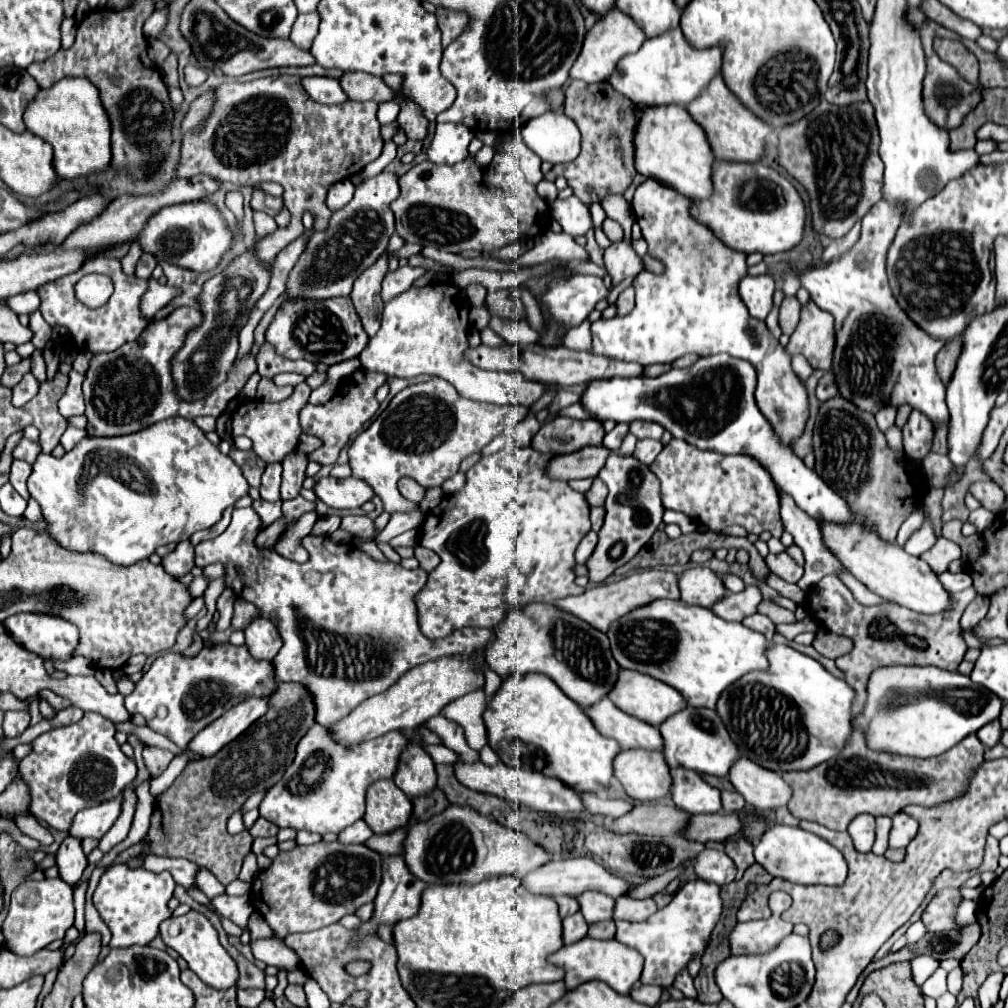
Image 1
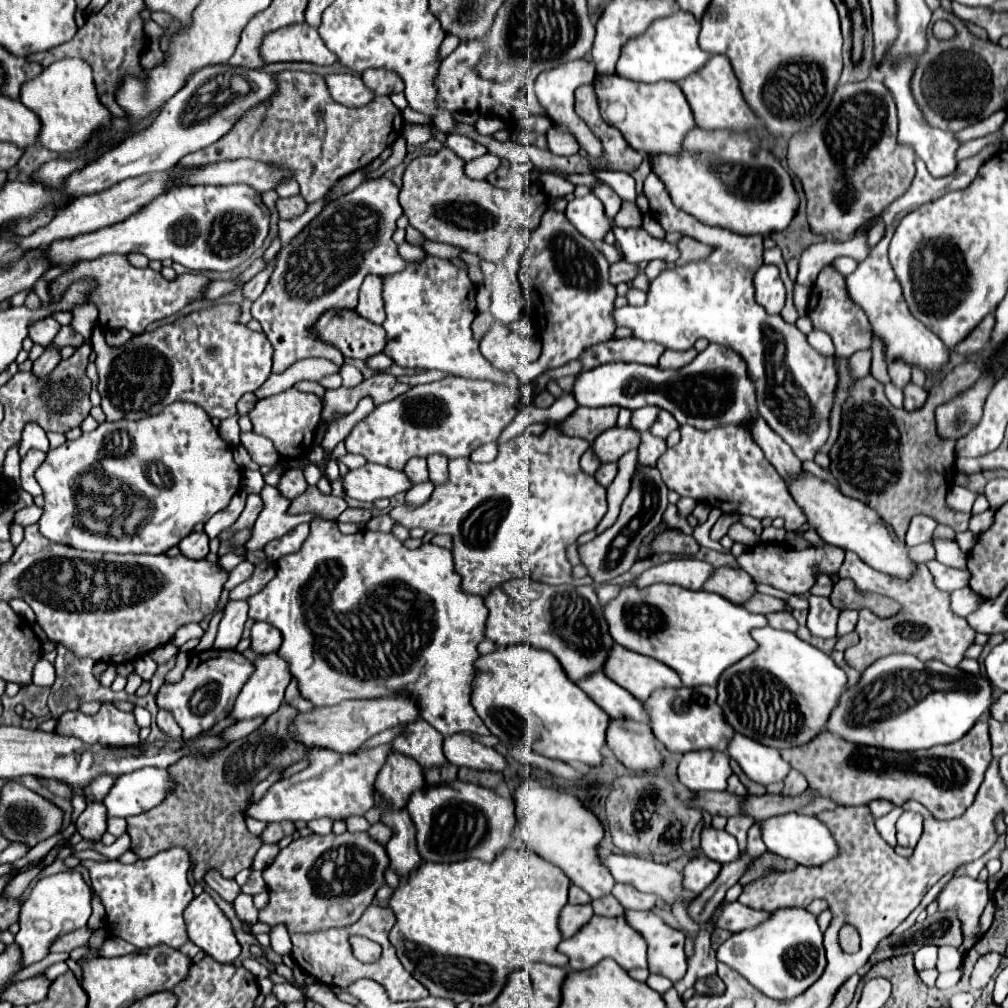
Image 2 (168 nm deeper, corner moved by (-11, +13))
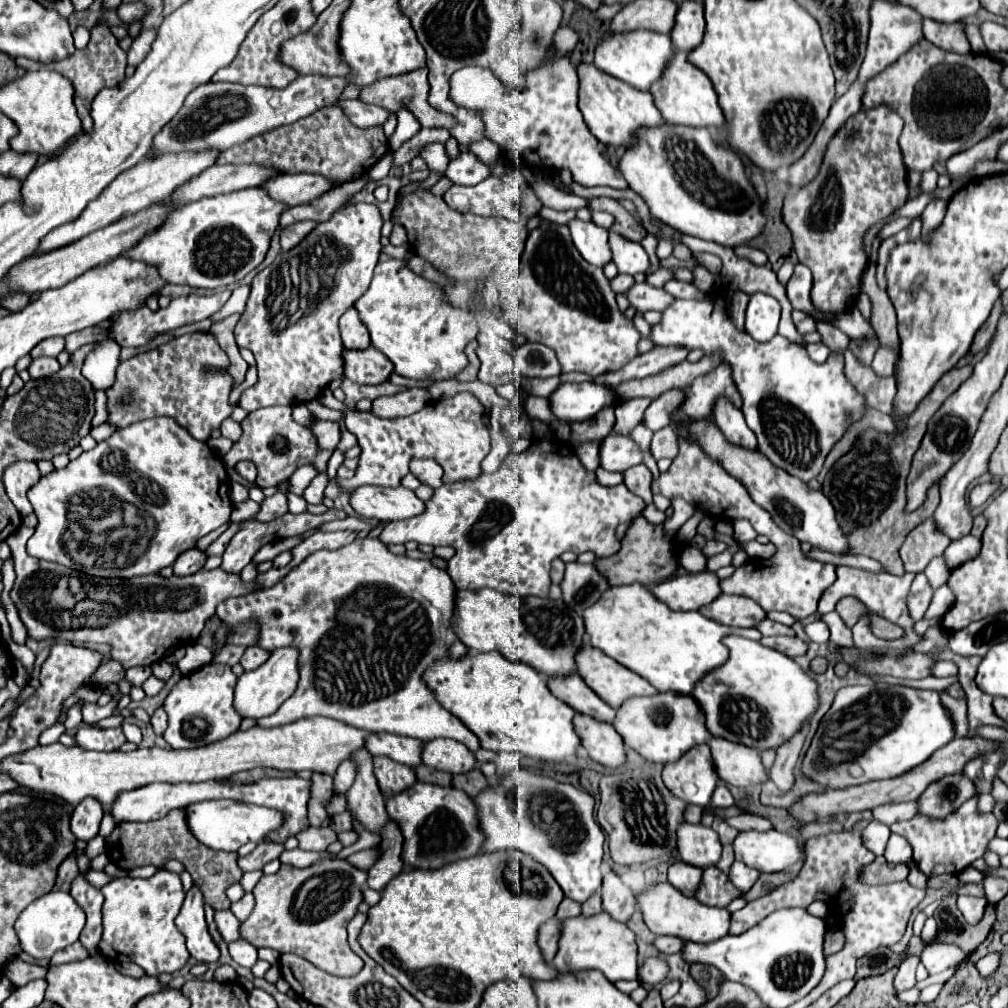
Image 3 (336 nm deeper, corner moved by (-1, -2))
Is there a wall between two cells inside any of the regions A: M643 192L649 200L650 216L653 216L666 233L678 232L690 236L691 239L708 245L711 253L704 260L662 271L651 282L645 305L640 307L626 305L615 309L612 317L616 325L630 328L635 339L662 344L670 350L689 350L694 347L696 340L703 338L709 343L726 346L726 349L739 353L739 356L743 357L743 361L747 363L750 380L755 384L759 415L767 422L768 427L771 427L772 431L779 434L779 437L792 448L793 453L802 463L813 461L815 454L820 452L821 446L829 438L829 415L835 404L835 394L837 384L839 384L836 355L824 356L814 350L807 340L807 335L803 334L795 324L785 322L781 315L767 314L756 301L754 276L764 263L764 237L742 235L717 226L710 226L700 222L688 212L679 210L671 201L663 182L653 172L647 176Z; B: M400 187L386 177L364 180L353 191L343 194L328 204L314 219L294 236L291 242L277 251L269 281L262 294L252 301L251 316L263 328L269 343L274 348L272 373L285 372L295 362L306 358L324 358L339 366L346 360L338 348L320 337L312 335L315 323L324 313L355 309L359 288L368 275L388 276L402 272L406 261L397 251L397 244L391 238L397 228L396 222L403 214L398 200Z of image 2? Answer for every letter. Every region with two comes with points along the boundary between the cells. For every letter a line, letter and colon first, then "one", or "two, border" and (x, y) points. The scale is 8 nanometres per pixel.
A: one
B: one

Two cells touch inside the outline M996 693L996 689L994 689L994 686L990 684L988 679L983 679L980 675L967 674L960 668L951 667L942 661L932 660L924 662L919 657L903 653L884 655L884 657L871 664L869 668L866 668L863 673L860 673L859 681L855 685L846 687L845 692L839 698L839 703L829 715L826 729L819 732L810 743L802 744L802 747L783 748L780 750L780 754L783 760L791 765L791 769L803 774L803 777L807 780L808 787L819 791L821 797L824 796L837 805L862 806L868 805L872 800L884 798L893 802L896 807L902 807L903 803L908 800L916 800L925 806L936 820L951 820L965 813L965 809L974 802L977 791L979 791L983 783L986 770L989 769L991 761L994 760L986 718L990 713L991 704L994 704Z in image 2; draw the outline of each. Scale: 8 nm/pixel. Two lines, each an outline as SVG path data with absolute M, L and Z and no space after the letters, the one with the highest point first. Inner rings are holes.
M895 653L876 660L863 673L855 685L846 687L839 703L831 711L826 731L851 744L887 749L897 753L914 753L917 750L952 744L971 731L978 720L986 720L994 704L996 689L988 679L967 674L958 667L942 661L922 661L912 654Z
M984 719L978 720L970 732L952 744L938 745L914 753L897 753L887 749L851 744L824 729L810 743L802 744L802 747L783 748L780 754L783 760L791 765L791 769L803 774L808 787L819 791L821 797L824 796L837 805L862 806L868 805L872 800L884 798L893 802L896 807L902 807L908 800L916 800L925 806L936 820L951 820L965 813L965 809L974 802L986 770L994 760L988 724Z

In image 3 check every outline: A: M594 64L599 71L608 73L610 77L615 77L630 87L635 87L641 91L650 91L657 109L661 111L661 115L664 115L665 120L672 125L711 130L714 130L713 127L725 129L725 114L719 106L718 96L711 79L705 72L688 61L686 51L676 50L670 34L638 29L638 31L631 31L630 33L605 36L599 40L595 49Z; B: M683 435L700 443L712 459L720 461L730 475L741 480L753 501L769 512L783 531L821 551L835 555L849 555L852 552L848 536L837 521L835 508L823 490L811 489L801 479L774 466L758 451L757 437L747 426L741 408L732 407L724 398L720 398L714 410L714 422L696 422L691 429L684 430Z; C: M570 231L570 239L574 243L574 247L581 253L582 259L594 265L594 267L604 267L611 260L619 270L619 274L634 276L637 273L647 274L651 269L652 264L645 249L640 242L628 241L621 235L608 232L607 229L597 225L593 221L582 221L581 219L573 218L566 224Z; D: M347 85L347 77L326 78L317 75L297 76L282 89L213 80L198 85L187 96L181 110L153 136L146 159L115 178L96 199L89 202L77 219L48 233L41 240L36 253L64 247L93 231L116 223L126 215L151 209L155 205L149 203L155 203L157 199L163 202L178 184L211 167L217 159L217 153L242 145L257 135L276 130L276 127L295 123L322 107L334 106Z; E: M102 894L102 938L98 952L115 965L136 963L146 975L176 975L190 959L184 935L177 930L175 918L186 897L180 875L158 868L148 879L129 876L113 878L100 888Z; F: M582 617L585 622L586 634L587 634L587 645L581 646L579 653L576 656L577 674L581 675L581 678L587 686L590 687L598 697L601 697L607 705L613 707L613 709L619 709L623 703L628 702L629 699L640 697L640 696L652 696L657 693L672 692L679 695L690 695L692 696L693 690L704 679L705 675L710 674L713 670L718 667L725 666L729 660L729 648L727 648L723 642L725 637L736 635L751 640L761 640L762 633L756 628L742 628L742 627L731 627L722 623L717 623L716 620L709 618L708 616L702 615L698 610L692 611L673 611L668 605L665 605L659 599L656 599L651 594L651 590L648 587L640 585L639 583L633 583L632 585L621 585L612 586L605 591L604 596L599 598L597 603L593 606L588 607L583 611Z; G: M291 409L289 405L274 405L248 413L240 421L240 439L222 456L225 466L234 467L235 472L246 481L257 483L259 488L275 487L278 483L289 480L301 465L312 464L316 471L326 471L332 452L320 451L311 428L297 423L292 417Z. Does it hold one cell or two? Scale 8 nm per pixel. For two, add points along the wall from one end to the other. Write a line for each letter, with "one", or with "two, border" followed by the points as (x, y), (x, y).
A: two, border (676, 50), (675, 56), (664, 73), (650, 90)
B: two, border (714, 421), (720, 433), (730, 443), (738, 445), (743, 449), (757, 451)
C: two, border (608, 232), (607, 243), (612, 259)
D: two, border (216, 153), (165, 153), (157, 158), (146, 158)
E: one
F: two, border (588, 643), (600, 648), (607, 655), (646, 678), (659, 691)
G: two, border (235, 467), (240, 460), (249, 459), (256, 467), (257, 474), (254, 482)

